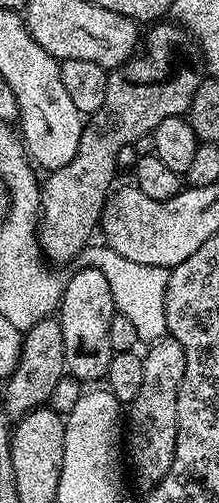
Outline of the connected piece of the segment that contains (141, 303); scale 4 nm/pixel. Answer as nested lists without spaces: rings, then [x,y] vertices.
[[[92,244],[81,253],[84,266],[99,269],[113,295],[113,303],[118,316],[129,319],[137,330],[140,342],[150,343],[168,336],[165,319],[165,295],[169,283],[169,272],[161,267],[153,267],[145,263],[133,263],[133,259],[125,259],[125,255],[117,255],[117,251]]]

